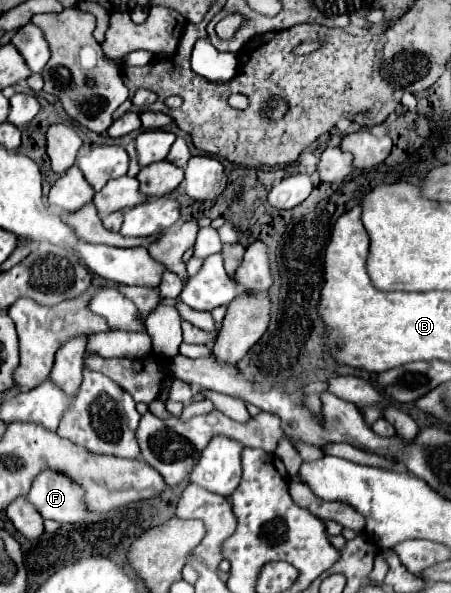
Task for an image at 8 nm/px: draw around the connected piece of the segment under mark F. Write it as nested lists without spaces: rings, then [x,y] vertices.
[[[52,469],[40,473],[26,495],[28,503],[44,519],[54,519],[60,523],[78,523],[88,519],[90,513],[84,509],[82,497],[84,493],[80,493],[80,487],[74,481],[68,481],[64,473]]]

